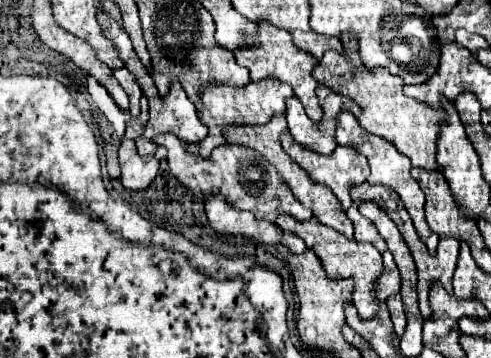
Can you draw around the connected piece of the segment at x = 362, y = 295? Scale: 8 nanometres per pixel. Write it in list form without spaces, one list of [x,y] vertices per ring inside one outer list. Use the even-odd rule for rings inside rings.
[[[280,216],[276,220],[276,224],[282,230],[288,230],[288,232],[294,232],[296,236],[300,236],[306,242],[306,246],[318,254],[318,258],[322,260],[322,266],[328,270],[330,278],[352,278],[354,280],[354,304],[358,308],[360,318],[370,320],[378,312],[380,302],[374,298],[372,284],[376,282],[376,278],[382,272],[382,254],[370,242],[356,242],[354,238],[348,240],[348,238],[344,238],[344,234],[324,226],[316,216],[312,216],[310,222],[296,222],[294,218]]]

